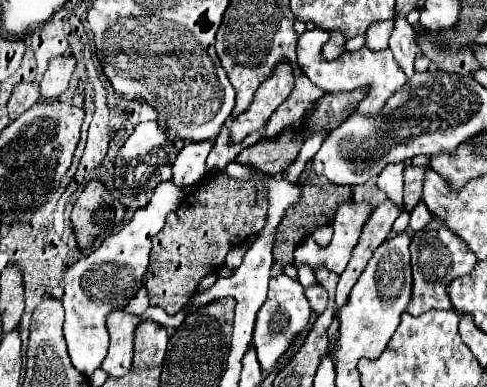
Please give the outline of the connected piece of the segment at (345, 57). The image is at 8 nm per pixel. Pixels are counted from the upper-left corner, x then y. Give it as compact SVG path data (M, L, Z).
M320 28L306 30L300 35L297 43L297 62L304 70L304 74L322 90L326 92L348 92L348 90L356 90L356 88L370 88L366 98L358 104L360 112L368 112L368 114L376 114L386 98L390 94L394 94L394 90L398 90L398 86L402 86L406 82L406 74L402 72L402 68L398 66L398 62L392 56L392 50L370 50L370 48L362 48L358 52L344 52L342 56L338 56L336 60L324 60L322 56L322 47L329 39L329 32Z

